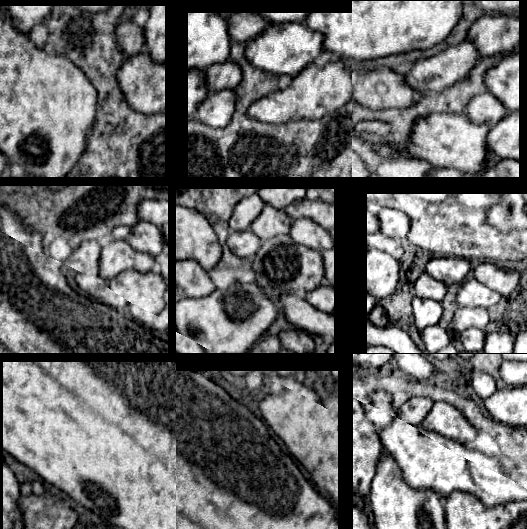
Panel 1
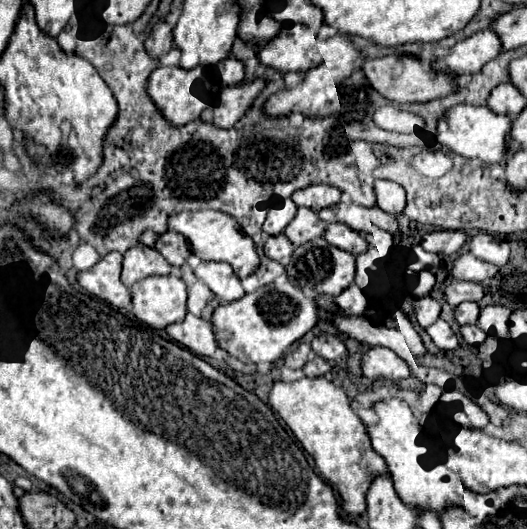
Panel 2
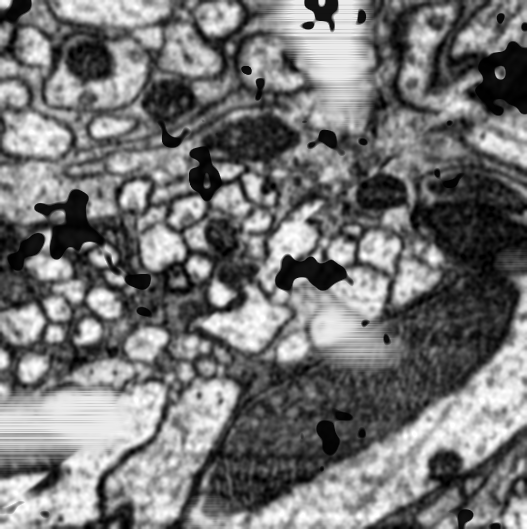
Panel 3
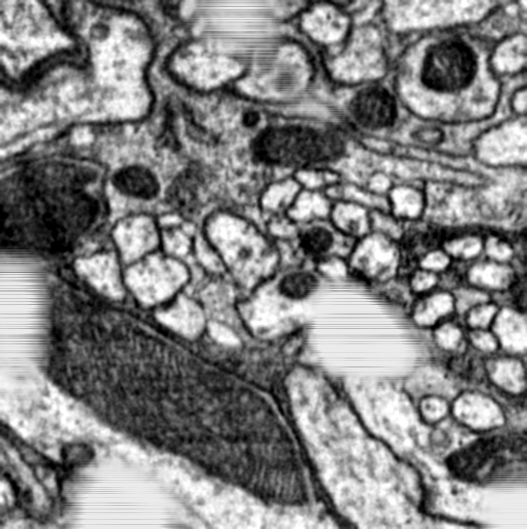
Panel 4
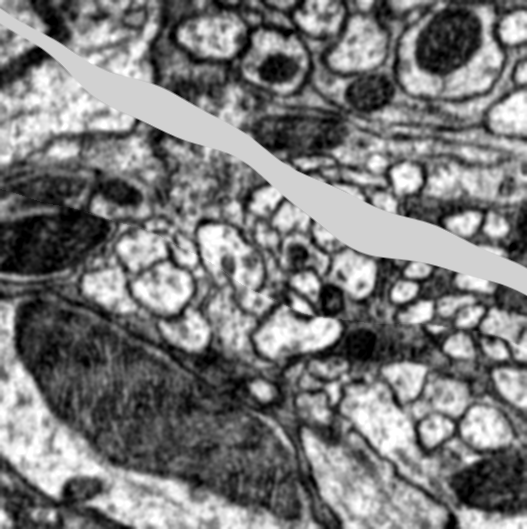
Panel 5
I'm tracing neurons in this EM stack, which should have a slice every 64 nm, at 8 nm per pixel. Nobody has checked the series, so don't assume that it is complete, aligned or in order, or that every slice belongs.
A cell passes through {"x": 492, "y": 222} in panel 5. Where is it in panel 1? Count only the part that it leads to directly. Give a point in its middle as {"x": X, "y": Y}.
{"x": 502, "y": 280}

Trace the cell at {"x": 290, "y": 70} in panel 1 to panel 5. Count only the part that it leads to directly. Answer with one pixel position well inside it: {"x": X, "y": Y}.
{"x": 321, "y": 14}

